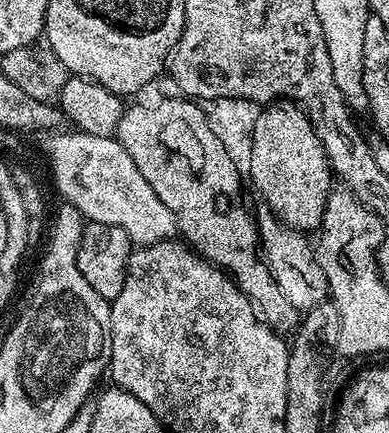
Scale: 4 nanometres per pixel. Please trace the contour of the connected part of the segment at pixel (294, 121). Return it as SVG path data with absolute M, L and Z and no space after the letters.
M271 102L259 111L252 130L252 158L248 180L262 195L261 203L282 223L303 234L321 228L324 206L332 191L330 163L306 113L294 102Z

